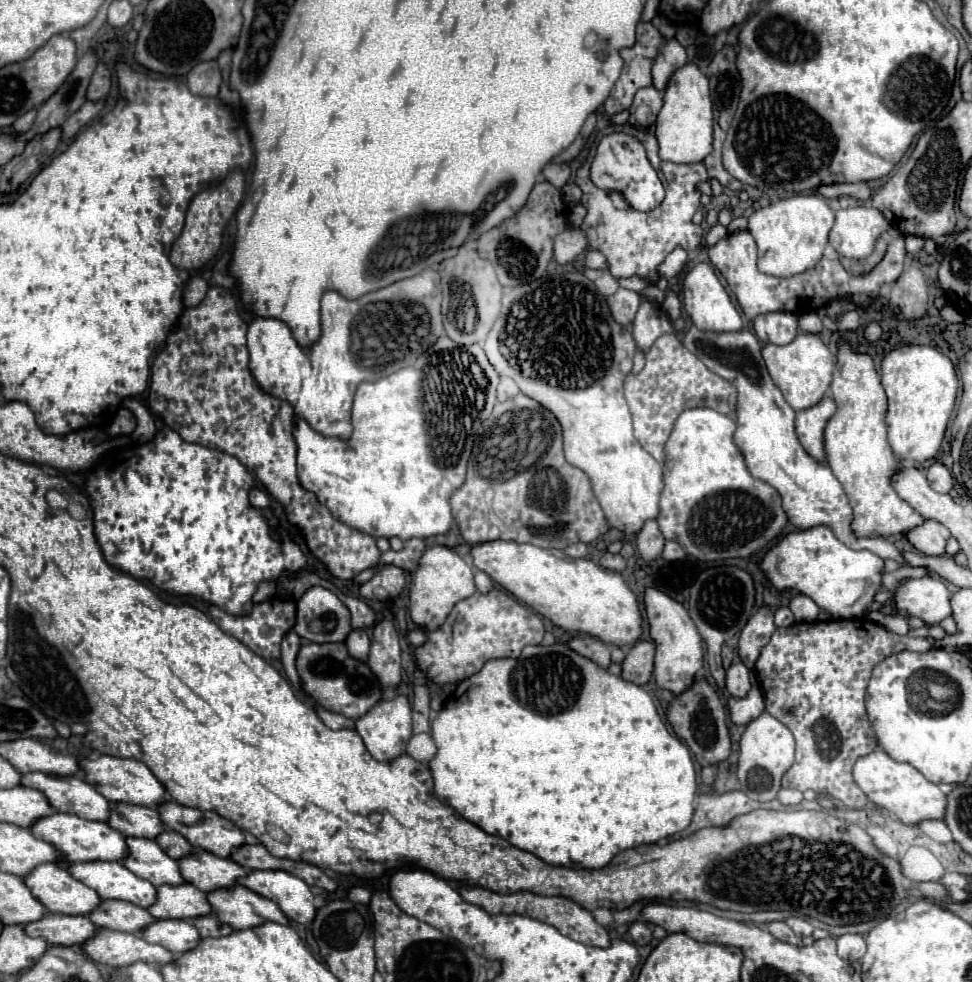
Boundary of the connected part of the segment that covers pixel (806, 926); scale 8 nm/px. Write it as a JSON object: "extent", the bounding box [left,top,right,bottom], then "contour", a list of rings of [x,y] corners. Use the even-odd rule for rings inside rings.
{"extent":[786,917,814,937],"contour":[[[788,917],[786,919],[786,925],[790,927],[790,929],[794,929],[794,933],[796,935],[800,935],[800,937],[806,937],[806,935],[812,935],[812,931],[814,931],[814,927],[804,919],[804,917]]]}

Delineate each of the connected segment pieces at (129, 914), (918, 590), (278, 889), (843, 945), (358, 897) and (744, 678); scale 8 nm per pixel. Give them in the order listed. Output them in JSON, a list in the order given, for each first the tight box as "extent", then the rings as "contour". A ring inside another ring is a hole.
[{"extent":[88,899,156,933],"contour":[[[114,899],[100,901],[100,905],[92,913],[88,913],[88,919],[96,927],[128,931],[128,933],[140,933],[146,925],[156,921],[146,909],[142,909],[134,903],[114,901]]]},{"extent":[894,571,952,625],"contour":[[[933,571],[920,579],[904,579],[894,591],[894,601],[902,617],[914,615],[932,625],[952,613],[945,580]]]},{"extent":[238,871,316,923],"contour":[[[252,871],[250,875],[240,877],[238,883],[274,901],[280,911],[296,923],[310,923],[316,915],[310,887],[286,871]]]},{"extent":[838,935,866,961],"contour":[[[842,935],[838,939],[838,955],[848,961],[860,961],[866,953],[866,941],[862,935]]]},{"extent":[348,887,370,905],"contour":[[[352,887],[348,889],[348,899],[354,901],[354,903],[362,903],[362,905],[368,905],[370,903],[370,891],[364,889],[364,887]]]},{"extent":[726,663,750,697],"contour":[[[732,663],[726,671],[726,689],[732,697],[744,697],[750,689],[750,671],[744,663]]]}]

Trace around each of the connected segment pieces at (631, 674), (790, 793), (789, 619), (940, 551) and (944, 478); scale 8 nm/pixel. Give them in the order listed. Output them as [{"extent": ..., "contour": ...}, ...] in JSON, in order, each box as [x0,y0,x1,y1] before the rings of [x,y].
[{"extent":[622,641,654,685],"contour":[[[638,641],[632,645],[622,661],[622,679],[632,681],[634,685],[648,683],[654,665],[654,643]]]},{"extent":[778,789,802,807],"contour":[[[782,789],[782,791],[778,793],[778,801],[780,801],[782,805],[792,807],[792,805],[798,805],[798,803],[802,801],[802,793],[796,791],[796,789]]]},{"extent":[774,607,794,627],"contour":[[[780,607],[774,613],[774,623],[777,627],[789,627],[794,622],[794,616],[788,607]]]},{"extent":[906,519,950,555],"contour":[[[926,519],[922,525],[916,525],[916,529],[910,529],[906,533],[908,543],[924,555],[944,555],[944,545],[948,537],[950,531],[934,519]]]},{"extent":[926,463,955,493],"contour":[[[934,463],[934,465],[930,465],[926,477],[928,477],[930,485],[932,485],[938,493],[948,493],[955,484],[952,473],[950,473],[942,463]]]}]

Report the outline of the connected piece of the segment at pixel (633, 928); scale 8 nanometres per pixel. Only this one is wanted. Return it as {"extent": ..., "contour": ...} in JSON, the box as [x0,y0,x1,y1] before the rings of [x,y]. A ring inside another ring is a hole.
{"extent":[628,921,652,945],"contour":[[[634,921],[630,927],[628,927],[628,935],[632,937],[632,941],[636,945],[648,945],[650,939],[652,939],[652,931],[648,929],[646,923],[642,921]]]}

